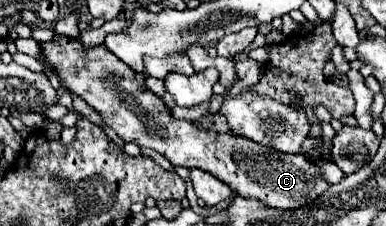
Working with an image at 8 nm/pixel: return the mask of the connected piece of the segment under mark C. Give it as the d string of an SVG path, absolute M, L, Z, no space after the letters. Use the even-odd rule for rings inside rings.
M57 35L51 43L41 43L41 49L43 57L59 71L61 83L73 95L87 101L123 141L149 147L165 155L173 165L187 169L199 167L229 185L237 195L257 199L273 209L299 209L313 203L329 189L321 169L303 155L269 151L259 143L229 133L221 135L215 131L201 131L191 121L173 119L161 97L143 87L145 79L135 75L129 65L109 53L105 45L87 49L77 39Z

